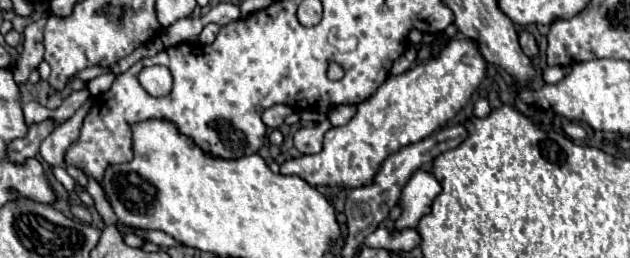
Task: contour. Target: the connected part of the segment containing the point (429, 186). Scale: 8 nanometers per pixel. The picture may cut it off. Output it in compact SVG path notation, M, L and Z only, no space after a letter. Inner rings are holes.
M416 170L408 184L402 188L398 202L402 206L402 216L396 220L396 228L414 228L420 218L432 210L432 202L440 194L440 190L440 182L430 170Z

